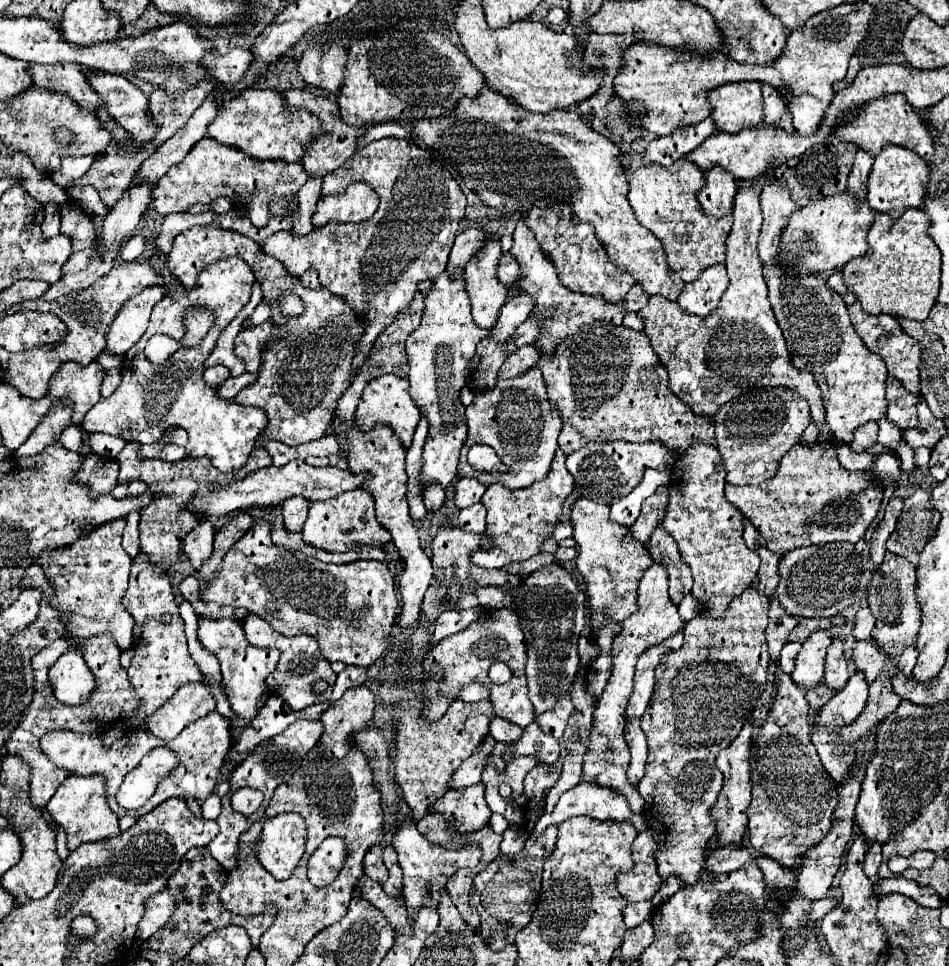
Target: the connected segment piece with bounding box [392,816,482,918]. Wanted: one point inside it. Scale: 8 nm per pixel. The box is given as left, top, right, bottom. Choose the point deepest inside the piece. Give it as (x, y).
(426, 866)

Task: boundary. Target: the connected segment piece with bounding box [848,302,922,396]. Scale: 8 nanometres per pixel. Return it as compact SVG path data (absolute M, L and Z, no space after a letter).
M854 302L852 306L848 306L850 312L850 322L854 326L854 330L858 332L858 336L862 338L862 342L866 344L866 348L878 356L882 356L882 360L886 360L886 368L888 368L888 376L898 378L904 388L918 396L920 394L920 360L922 360L922 348L916 340L912 340L898 324L896 318L892 316L868 316L862 306L858 302Z

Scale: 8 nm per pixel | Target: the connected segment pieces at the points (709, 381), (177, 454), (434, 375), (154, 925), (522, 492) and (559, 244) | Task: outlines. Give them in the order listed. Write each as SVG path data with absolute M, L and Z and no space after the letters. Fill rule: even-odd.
M748 188L748 190L738 190L736 198L734 198L734 226L728 234L726 240L726 270L728 270L728 278L730 284L726 288L726 292L720 298L720 304L716 308L716 312L712 314L712 318L700 318L700 316L692 316L686 314L678 308L676 302L664 300L662 296L652 296L648 300L648 304L640 310L640 316L646 320L644 332L650 338L650 344L654 348L654 352L658 354L660 362L666 366L668 370L668 386L670 390L686 404L692 408L692 412L696 414L704 414L704 416L714 416L722 404L726 404L732 396L738 396L740 392L746 392L748 388L762 388L762 386L786 386L786 388L794 388L796 392L802 394L802 398L808 400L810 404L810 412L812 412L812 420L818 422L820 434L818 438L830 438L830 428L826 426L824 420L824 406L822 406L822 396L820 396L820 388L814 380L814 376L806 370L798 370L792 364L792 356L788 354L786 348L786 340L780 332L780 326L776 324L772 306L768 302L768 290L766 290L766 282L762 278L762 264L758 260L758 232L762 226L762 210L760 210L760 188Z
M168 444L162 448L160 458L164 461L176 461L184 456L184 448L175 444Z
M464 270L454 274L438 274L438 278L432 280L432 290L426 294L422 322L406 338L406 354L410 366L410 396L430 422L430 430L422 452L422 468L416 484L420 492L424 492L432 484L438 484L444 490L454 486L454 480L458 476L460 448L466 444L468 436L464 406L460 402L460 390L466 386L468 360L472 358L476 344L488 338L492 332L492 328L482 328L474 322L464 282Z
M168 890L160 892L160 896L148 900L148 914L144 914L146 916L144 920L140 920L136 936L140 940L148 940L152 934L156 934L168 922L168 918L172 916L174 910L176 910L176 902Z
M558 448L552 460L550 472L544 480L534 482L528 488L510 490L504 484L490 484L482 496L482 504L488 510L486 532L490 538L490 548L476 548L470 556L470 562L480 568L504 568L510 562L524 562L540 552L544 538L550 536L554 522L560 518L562 502L574 488L574 478L564 466L566 456Z
M556 204L548 208L532 208L526 214L526 222L532 228L540 248L554 264L560 282L572 290L582 294L600 294L610 302L620 302L636 282L626 270L618 268L602 248L596 238L594 226L590 222L574 222L570 204Z

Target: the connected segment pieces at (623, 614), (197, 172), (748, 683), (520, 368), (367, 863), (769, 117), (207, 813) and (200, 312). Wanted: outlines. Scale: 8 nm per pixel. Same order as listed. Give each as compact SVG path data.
M584 496L576 498L572 506L572 528L574 540L578 544L578 572L588 584L588 600L592 606L592 632L602 626L604 614L614 622L626 620L636 612L636 580L640 580L644 568L652 564L650 552L640 544L630 528L614 524L610 520L610 510L606 504L598 504Z
M202 138L195 144L179 164L173 166L156 184L152 196L156 212L162 216L188 212L192 204L208 204L218 196L228 196L234 206L240 206L248 194L256 190L256 196L250 202L250 220L256 228L264 228L270 220L270 202L274 198L294 198L298 190L306 184L308 174L300 162L288 164L282 160L256 160L244 156L236 148L228 148L212 138Z
M746 588L744 594L736 596L722 618L712 618L712 616L696 616L694 620L686 622L686 628L684 628L684 644L682 648L678 650L670 650L666 654L662 654L660 658L660 664L656 668L656 688L654 688L654 694L650 698L650 704L644 712L644 716L640 718L642 720L642 730L646 734L646 740L648 740L648 760L646 760L646 774L644 778L638 782L638 792L642 794L642 798L646 800L646 806L644 806L644 820L646 824L656 832L656 842L660 844L660 852L656 854L656 862L658 862L658 872L662 876L662 880L666 882L670 876L676 876L684 882L684 888L688 886L694 886L698 884L700 876L702 876L702 870L704 870L704 840L708 840L708 836L712 836L712 820L708 820L708 808L716 802L716 796L722 788L722 772L716 768L714 764L714 758L718 756L718 752L722 748L726 748L736 736L738 732L742 730L742 726L750 720L754 708L756 708L756 702L760 698L760 694L764 692L766 688L766 674L768 674L768 664L770 664L770 656L768 656L768 644L766 644L766 638L764 638L764 630L766 630L766 624L768 624L768 598L758 594L756 590L752 588Z
M526 344L526 346L520 346L520 350L512 352L506 362L502 364L500 372L498 372L498 378L512 378L520 372L526 372L528 368L536 366L536 360L540 360L540 354L538 350L534 348L534 344Z
M374 844L366 852L366 856L364 856L364 872L372 880L376 880L380 884L384 884L384 880L388 880L388 870L384 868L384 862L382 862L382 846L380 844Z
M762 84L762 92L764 92L764 122L766 124L778 124L780 118L786 112L786 104L782 100L782 96L768 84Z
M214 792L204 804L202 804L202 814L204 814L204 818L218 818L218 814L220 814L220 804L222 804L222 798Z
M190 306L190 308L186 308L186 312L184 312L186 334L180 340L180 344L188 346L188 348L198 346L204 340L204 336L210 332L214 320L216 320L216 314L206 306Z

